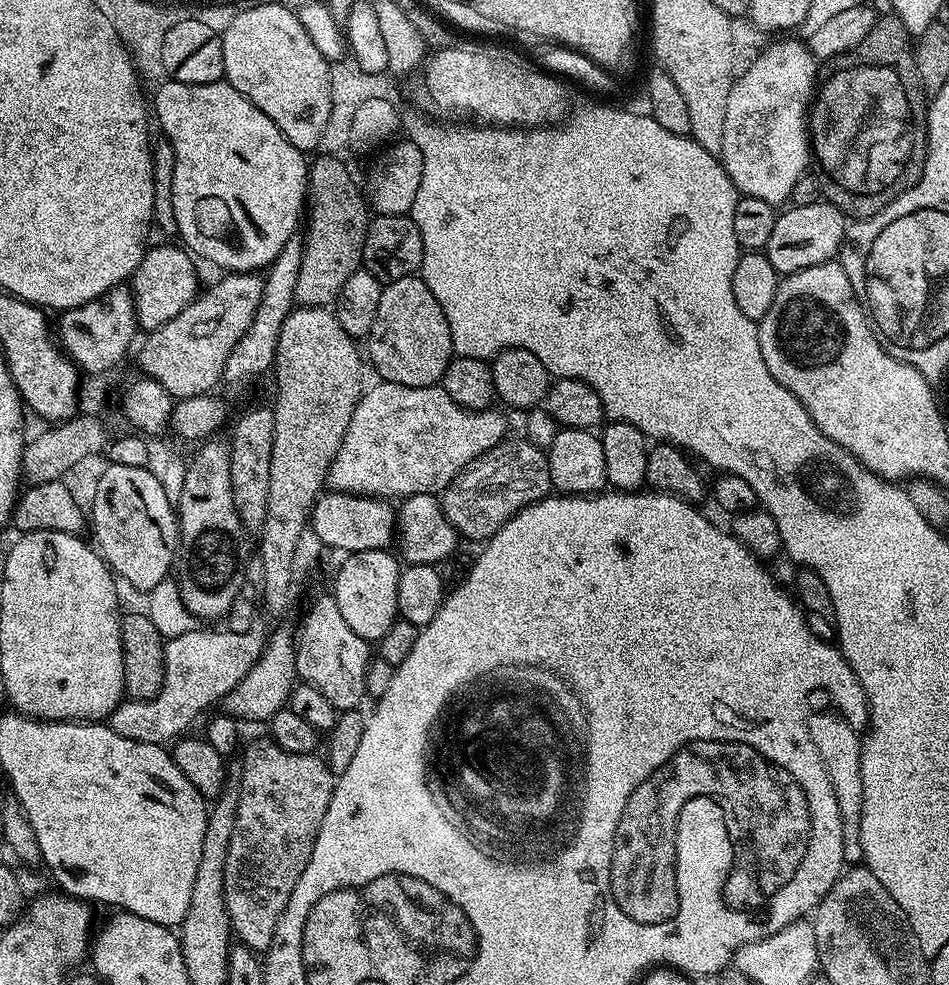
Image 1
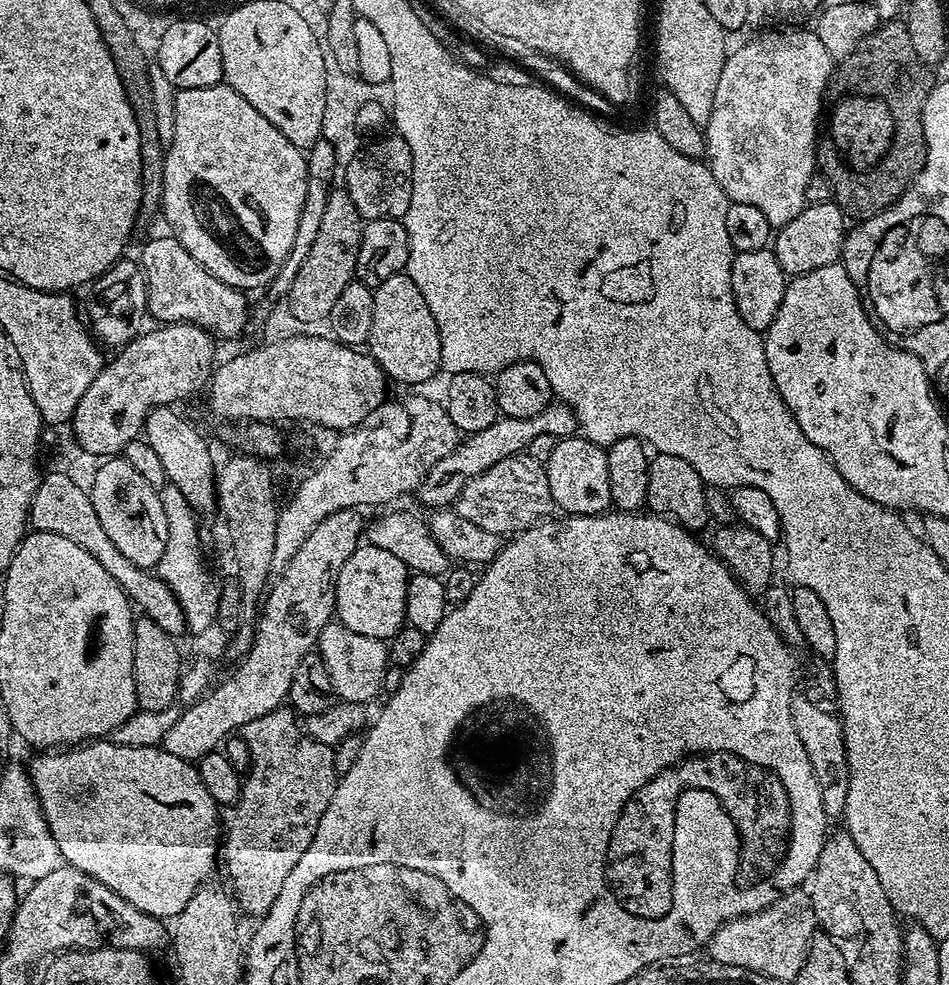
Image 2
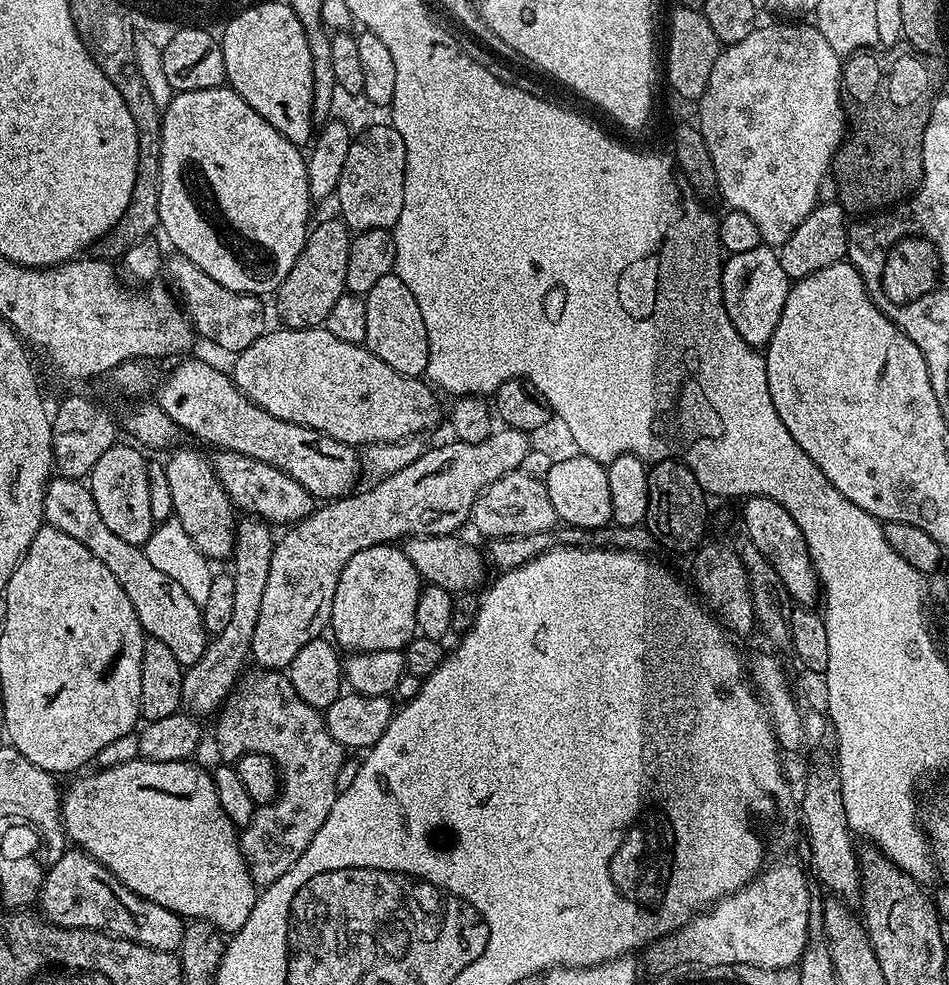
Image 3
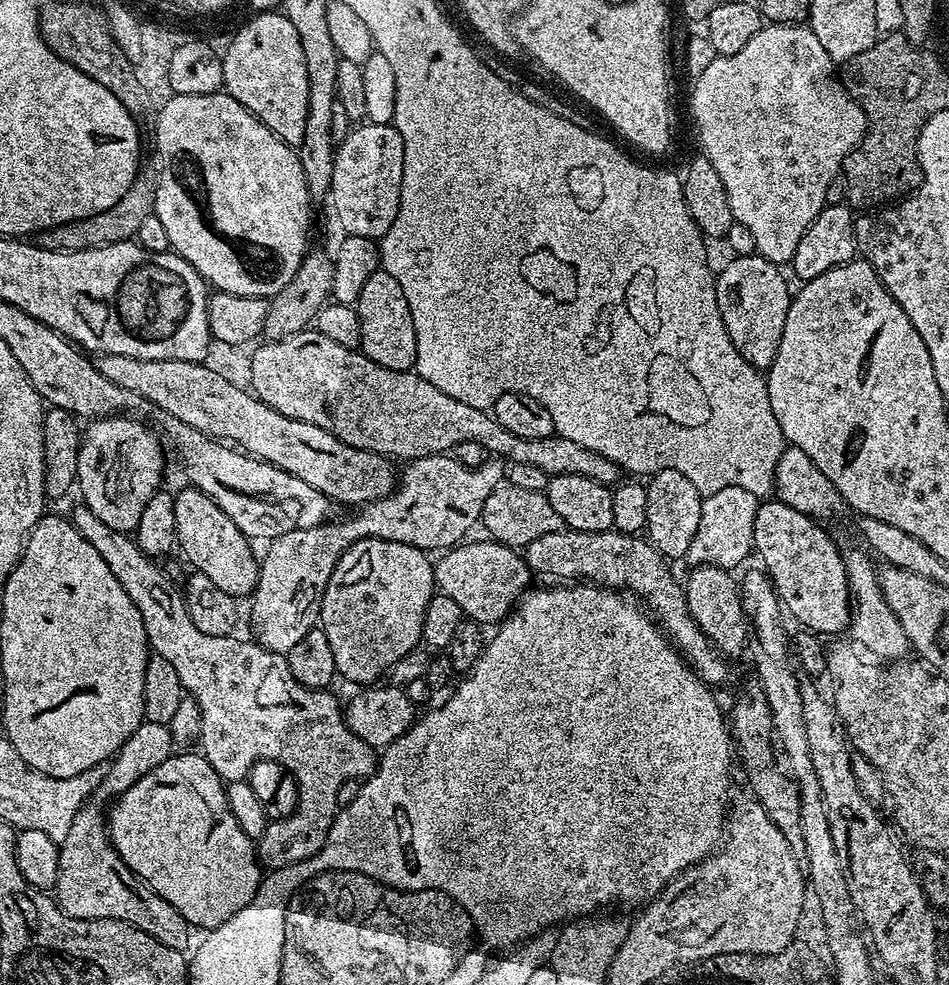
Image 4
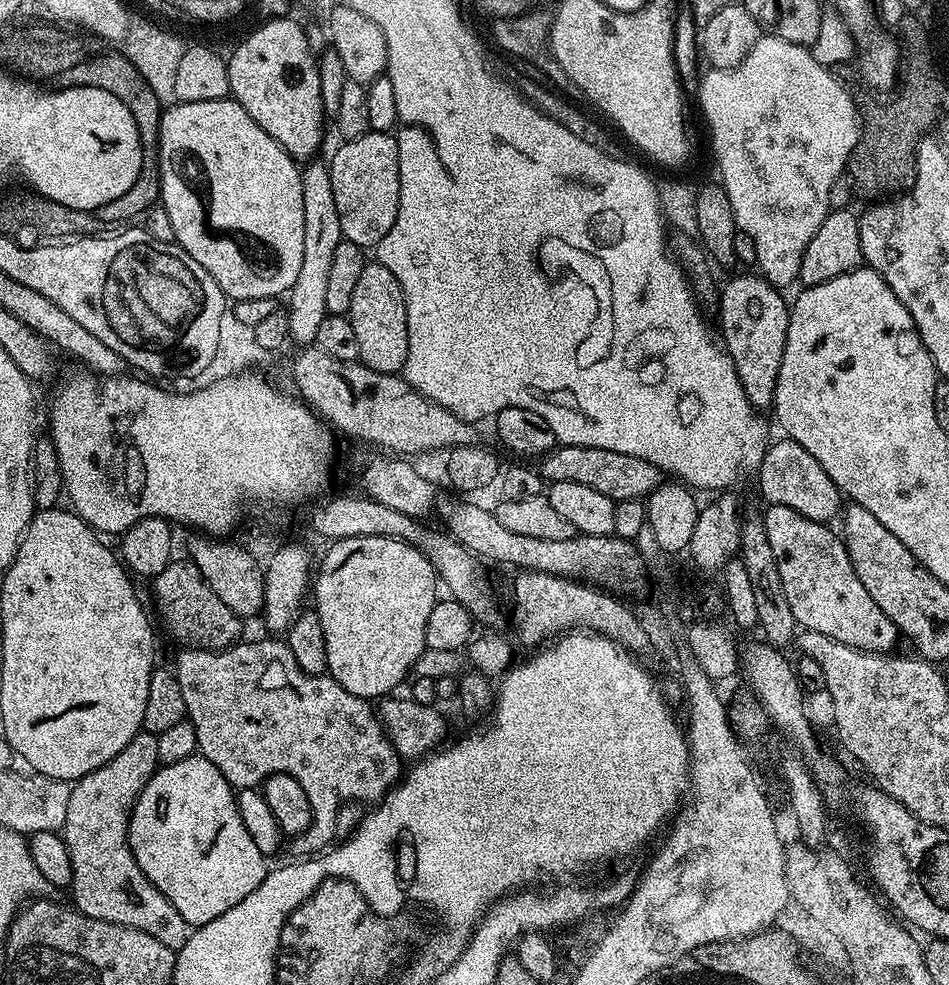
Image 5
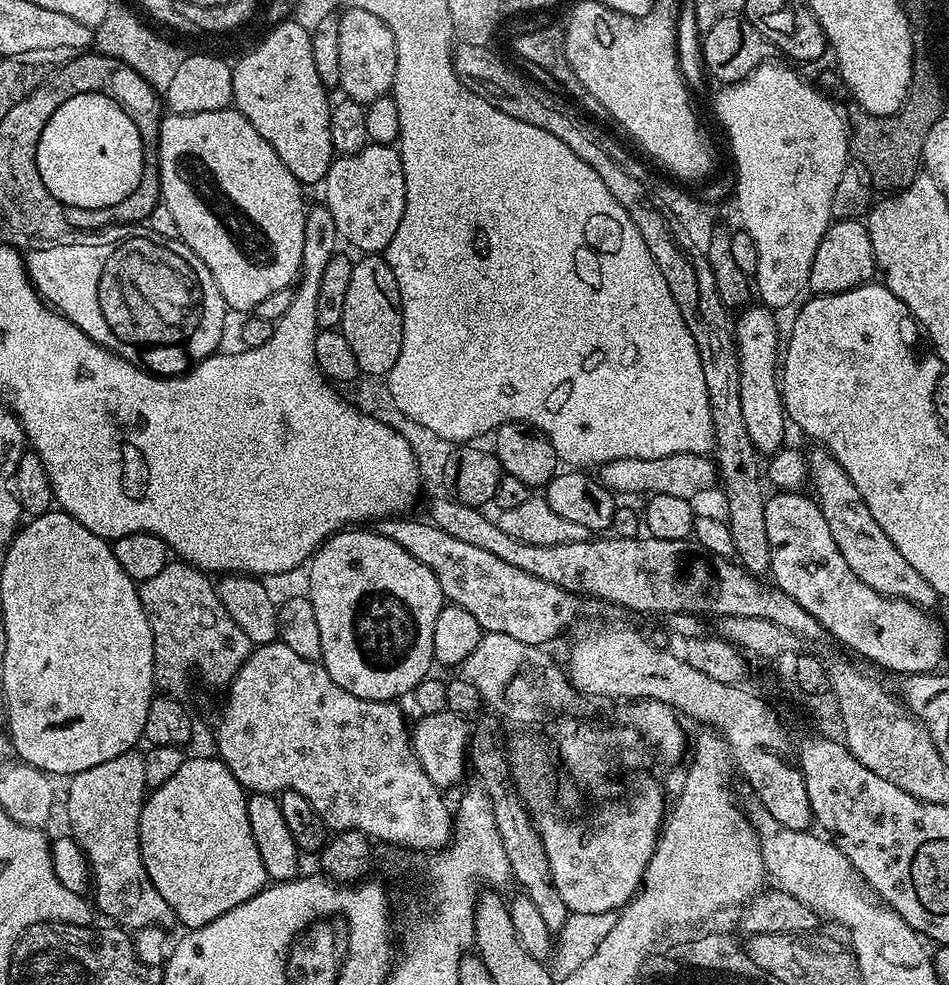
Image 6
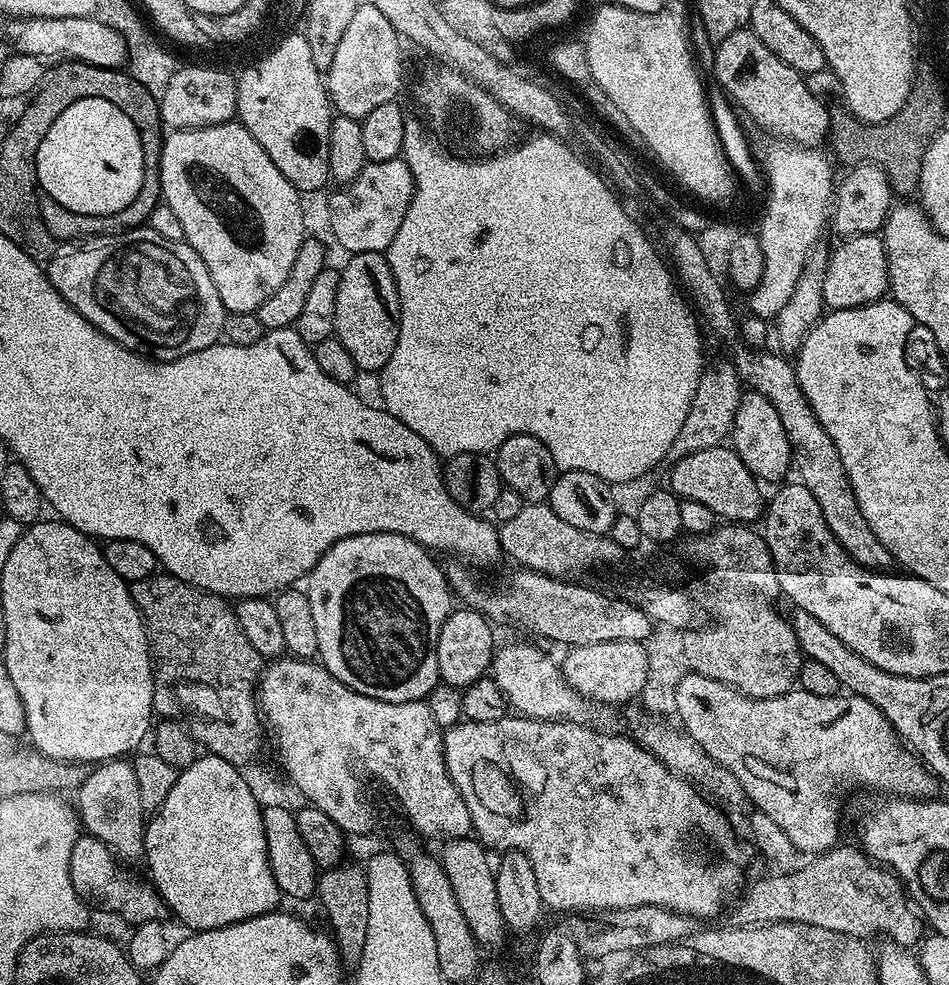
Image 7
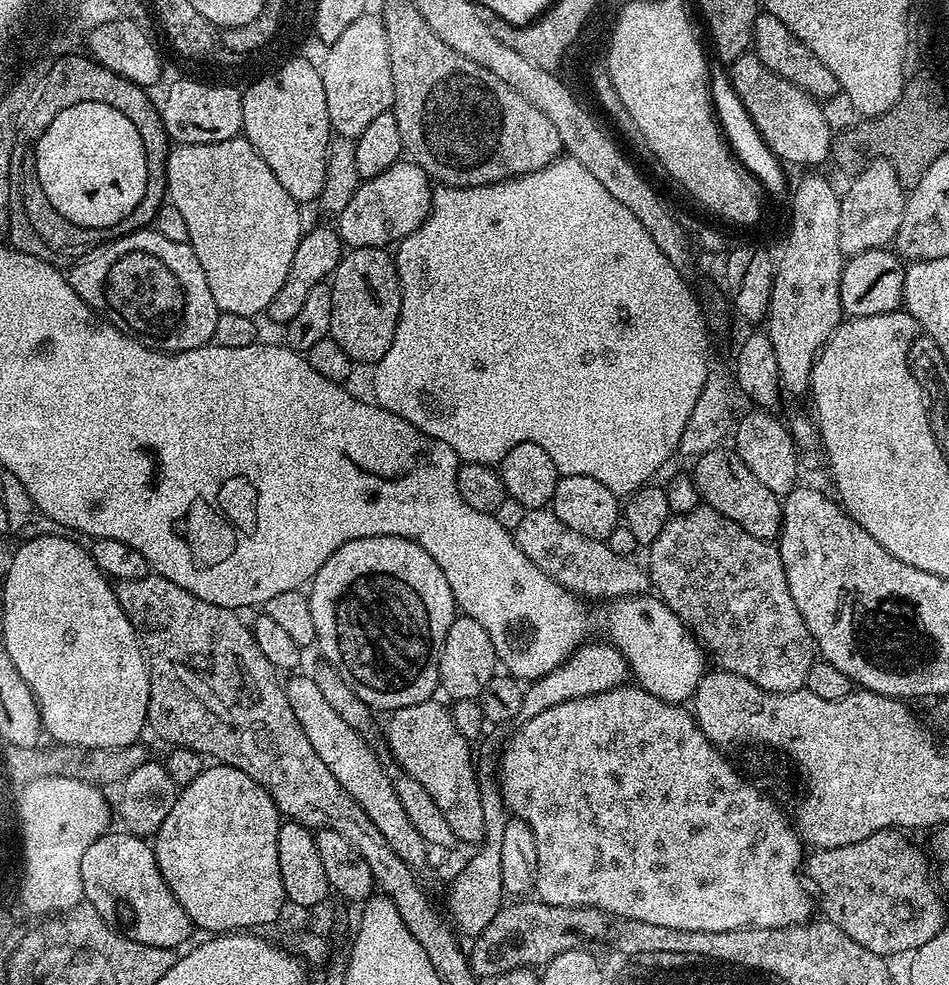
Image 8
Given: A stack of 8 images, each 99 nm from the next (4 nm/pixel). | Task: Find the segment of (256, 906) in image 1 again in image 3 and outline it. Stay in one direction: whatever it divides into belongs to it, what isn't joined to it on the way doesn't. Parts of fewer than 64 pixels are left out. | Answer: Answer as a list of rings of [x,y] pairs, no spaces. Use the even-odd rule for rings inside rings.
[[[256,670],[253,676],[247,676],[236,684],[215,717],[216,748],[220,751],[219,759],[224,762],[235,762],[246,752],[257,752],[269,756],[280,769],[282,779],[276,799],[267,806],[257,807],[254,818],[250,818],[238,836],[240,852],[244,856],[250,878],[258,886],[267,886],[278,882],[278,878],[282,878],[282,874],[286,874],[286,870],[298,862],[306,846],[310,846],[314,834],[318,834],[322,822],[326,822],[338,795],[336,779],[338,770],[344,765],[346,750],[334,742],[334,738],[330,738],[330,730],[326,730],[321,709],[302,702],[283,671]]]

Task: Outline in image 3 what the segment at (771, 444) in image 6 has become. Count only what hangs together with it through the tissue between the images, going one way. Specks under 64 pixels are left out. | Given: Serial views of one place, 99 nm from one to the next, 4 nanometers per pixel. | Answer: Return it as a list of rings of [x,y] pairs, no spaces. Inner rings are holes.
[[[761,246],[728,256],[720,269],[720,285],[722,302],[730,322],[734,322],[734,330],[748,347],[763,349],[778,327],[778,318],[782,318],[782,306],[786,306],[790,287],[779,255],[771,247]]]

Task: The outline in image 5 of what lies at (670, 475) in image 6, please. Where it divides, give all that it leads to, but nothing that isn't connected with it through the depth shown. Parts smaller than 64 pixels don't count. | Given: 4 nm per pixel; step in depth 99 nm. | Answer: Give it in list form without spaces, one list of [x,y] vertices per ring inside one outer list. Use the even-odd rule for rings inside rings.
[[[560,444],[539,457],[538,471],[545,481],[582,482],[582,486],[590,486],[593,490],[598,490],[598,494],[606,494],[606,498],[615,501],[646,498],[662,483],[662,471],[658,466],[654,466],[642,458],[634,458],[634,454],[618,454],[618,450],[602,450],[598,446]]]

